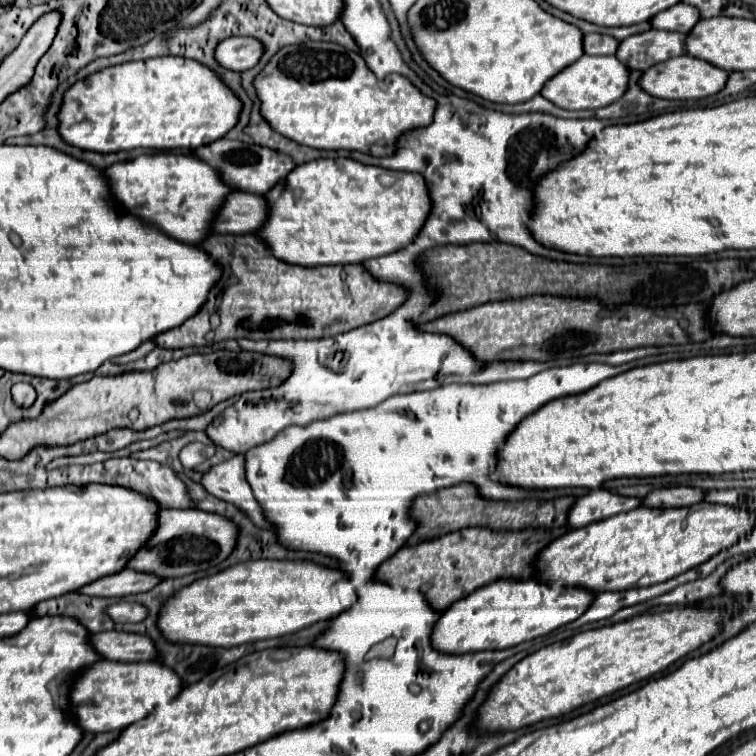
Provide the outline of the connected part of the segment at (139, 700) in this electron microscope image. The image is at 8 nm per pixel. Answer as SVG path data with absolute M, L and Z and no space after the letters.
M104 659L88 667L72 685L70 707L78 717L78 725L90 733L122 731L132 723L148 717L154 707L170 703L182 689L180 677L158 661L119 662Z

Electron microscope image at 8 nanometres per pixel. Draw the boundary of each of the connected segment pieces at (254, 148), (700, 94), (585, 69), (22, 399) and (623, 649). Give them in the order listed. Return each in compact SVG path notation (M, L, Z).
M218 139L210 143L208 147L200 147L194 151L200 159L210 163L216 171L220 171L222 179L234 187L236 191L248 191L256 195L266 195L276 183L288 177L288 173L296 167L288 155L280 155L280 151L272 151L270 147L262 145L248 145L242 141L230 141L230 139Z
M680 55L680 57L668 59L664 63L658 63L656 67L650 67L648 71L644 71L640 85L652 97L660 97L660 99L704 99L704 97L710 97L710 95L716 95L718 91L722 91L726 87L728 77L730 77L730 71L724 71L704 59Z
M582 55L576 63L560 71L560 75L552 77L552 83L544 85L540 93L562 109L600 109L606 107L608 103L616 103L616 99L620 99L620 95L628 91L628 75L630 75L628 67L624 67L624 63L620 63L614 55L608 57Z
M19 382L11 388L12 397L20 407L30 407L37 398L37 393L32 385L25 382Z
M696 605L672 607L660 613L642 613L632 619L552 643L524 657L492 687L486 703L478 709L480 721L476 727L480 727L482 733L514 731L536 721L568 713L632 683L646 681L712 641L722 633L724 623L734 613L738 611L716 607L704 609Z

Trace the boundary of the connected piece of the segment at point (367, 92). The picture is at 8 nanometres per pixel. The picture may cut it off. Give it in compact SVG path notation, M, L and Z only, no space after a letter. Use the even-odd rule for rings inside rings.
M306 41L302 45L282 47L262 73L256 75L254 87L262 101L262 117L284 137L316 149L350 149L376 157L394 155L398 139L412 129L430 125L436 111L436 101L414 87L408 77L390 75L378 83L378 77L368 69L364 59L338 43Z

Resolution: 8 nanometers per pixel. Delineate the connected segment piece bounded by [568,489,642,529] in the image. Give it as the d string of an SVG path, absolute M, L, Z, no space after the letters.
M594 489L588 495L580 497L572 505L570 515L568 515L568 523L570 523L570 527L578 529L588 523L612 517L612 515L632 511L640 505L642 505L640 497L622 497L622 495L614 495L606 489Z

